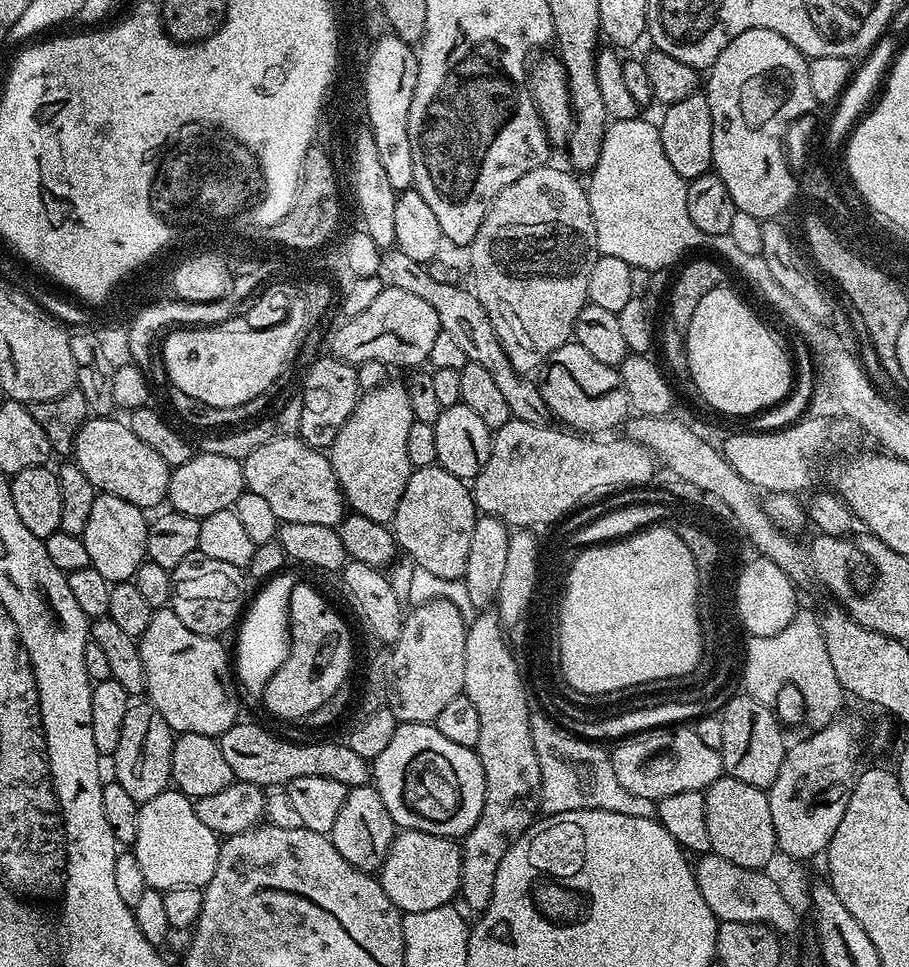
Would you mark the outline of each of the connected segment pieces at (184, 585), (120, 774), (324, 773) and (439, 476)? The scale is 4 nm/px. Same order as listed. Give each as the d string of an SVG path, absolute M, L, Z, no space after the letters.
M197 550L182 558L182 562L171 569L171 573L170 607L174 614L178 614L178 618L182 618L185 626L194 630L194 634L220 638L232 623L235 625L241 619L246 608L244 595L248 592L249 581L238 566L230 566L230 562L218 562L218 558L206 558L206 554Z
M129 703L126 718L122 718L122 738L118 738L118 746L114 753L115 783L120 784L122 790L126 790L126 794L130 794L130 798L134 798L139 805L162 794L169 787L172 779L170 758L174 739L173 730L166 718L162 718L162 714L158 714L158 710L153 708L151 703L143 703Z
M243 722L230 725L218 739L233 777L242 784L259 784L261 788L271 790L275 784L287 786L294 782L294 778L334 778L334 782L342 782L347 788L363 788L370 780L369 761L354 754L346 742L295 744L292 740L275 736L260 724Z
M439 466L417 468L406 482L402 502L398 502L398 510L390 527L399 551L410 555L416 566L430 570L435 577L458 580L463 577L466 570L466 557L470 555L470 538L474 534L477 515L478 509L476 501L472 498L472 489L465 481L459 480L454 474Z

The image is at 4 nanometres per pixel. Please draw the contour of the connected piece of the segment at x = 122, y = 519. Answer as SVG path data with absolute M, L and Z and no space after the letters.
M100 492L94 498L94 507L90 510L90 519L86 522L83 542L86 554L90 554L90 566L102 574L109 582L131 581L135 577L138 566L143 564L148 551L149 521L144 520L145 509L126 502L126 498L118 498L109 492Z

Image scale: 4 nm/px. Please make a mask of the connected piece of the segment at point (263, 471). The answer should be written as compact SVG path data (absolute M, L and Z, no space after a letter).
M281 434L258 446L242 461L244 487L258 494L273 508L283 523L315 522L317 526L336 526L346 515L346 501L332 469L332 461L319 448L311 448L296 434Z

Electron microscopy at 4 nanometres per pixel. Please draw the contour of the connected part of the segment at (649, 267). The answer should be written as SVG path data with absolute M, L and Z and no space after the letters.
M638 116L634 119L611 121L604 132L598 166L589 173L586 187L591 216L594 218L596 241L600 247L599 255L622 258L622 262L626 262L633 270L645 268L645 273L651 274L671 269L671 264L683 252L696 247L699 249L706 242L706 234L702 234L702 230L694 226L687 209L688 183L667 161L660 129L653 121L650 123Z

